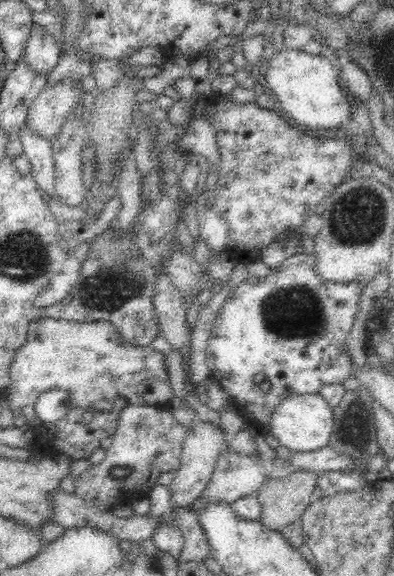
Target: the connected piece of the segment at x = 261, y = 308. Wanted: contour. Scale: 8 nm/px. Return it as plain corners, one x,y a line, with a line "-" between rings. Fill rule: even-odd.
297,253
290,256
290,258
286,258
285,262
282,262
282,265
278,266
278,268
270,269
269,274
260,279
257,284
250,284
248,281
241,282
232,293
228,293
226,299
222,303
222,306
220,306
220,309
216,314
216,318
214,318
212,333
207,340
205,348
206,364
208,370
210,370
210,378
218,382
218,384
220,384
220,386
226,390
229,395
237,398
240,404
239,406
235,406
234,410
241,414
245,423
250,423
250,425
252,425
252,427
256,427
256,429
262,429
262,433
266,435
266,442
274,449
276,449
279,444
272,436
272,433
269,432
269,420
272,409
281,400
299,394
316,394
325,384
341,384
344,378
352,376
353,374
352,361
350,361
350,356
346,353
347,349
344,344
344,340
353,325
355,314
357,313
356,305
359,302
360,291
362,288
360,288
360,285
357,282
352,282
352,284
342,284
341,282
321,282
318,275
315,273
315,269
315,254
308,255
304,253

